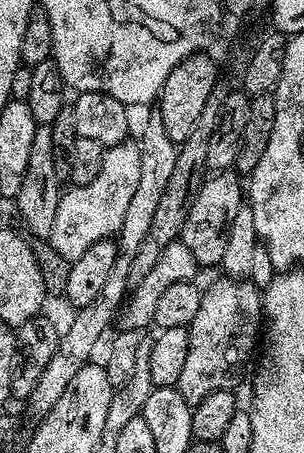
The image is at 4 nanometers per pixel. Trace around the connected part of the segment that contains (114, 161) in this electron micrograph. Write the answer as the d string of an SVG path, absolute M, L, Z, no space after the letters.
M123 143L109 146L102 155L102 170L92 183L76 185L58 198L56 219L52 223L49 243L64 255L64 259L75 261L88 251L94 243L113 238L124 223L128 202L136 191L140 179L140 151L137 144Z

